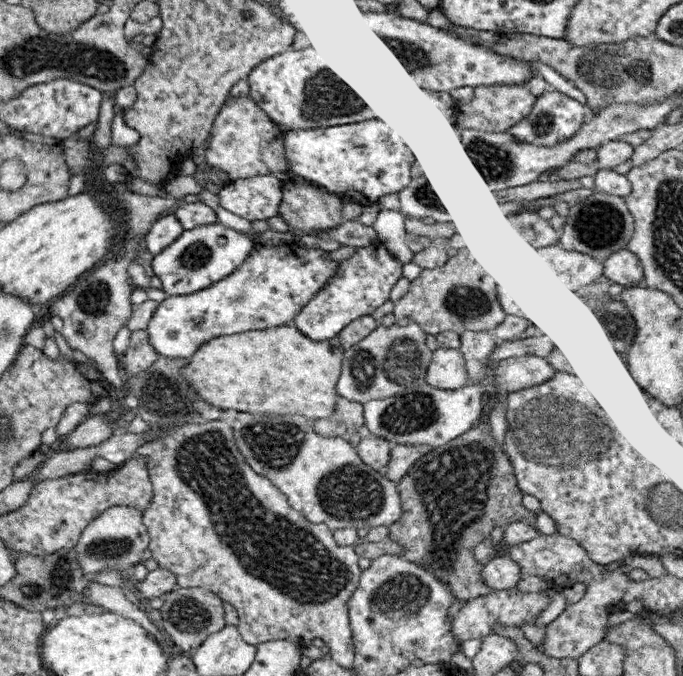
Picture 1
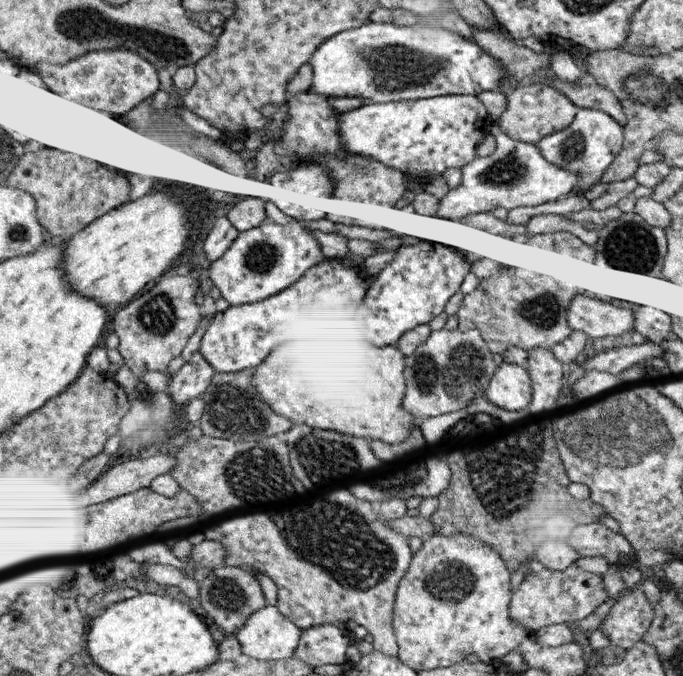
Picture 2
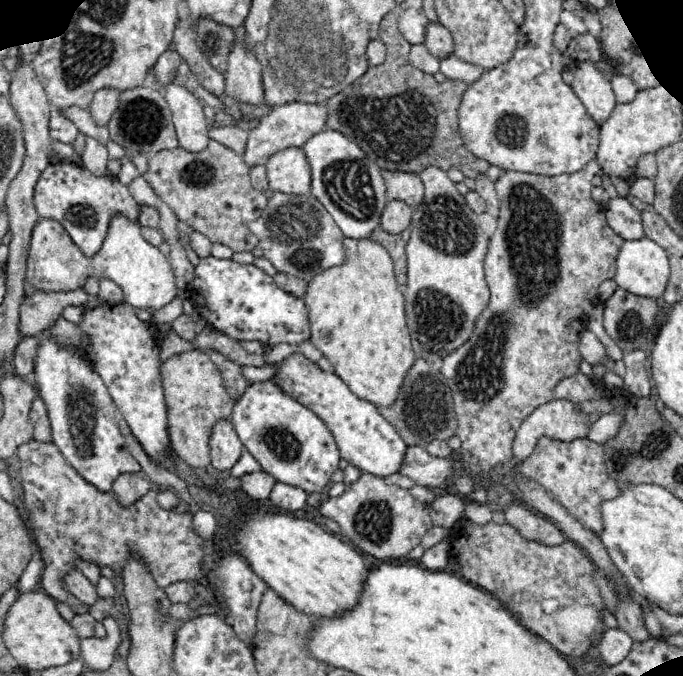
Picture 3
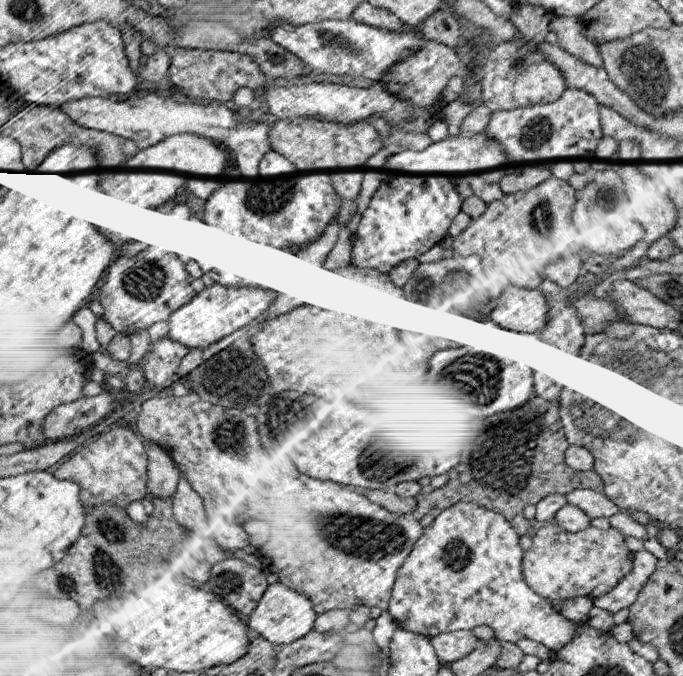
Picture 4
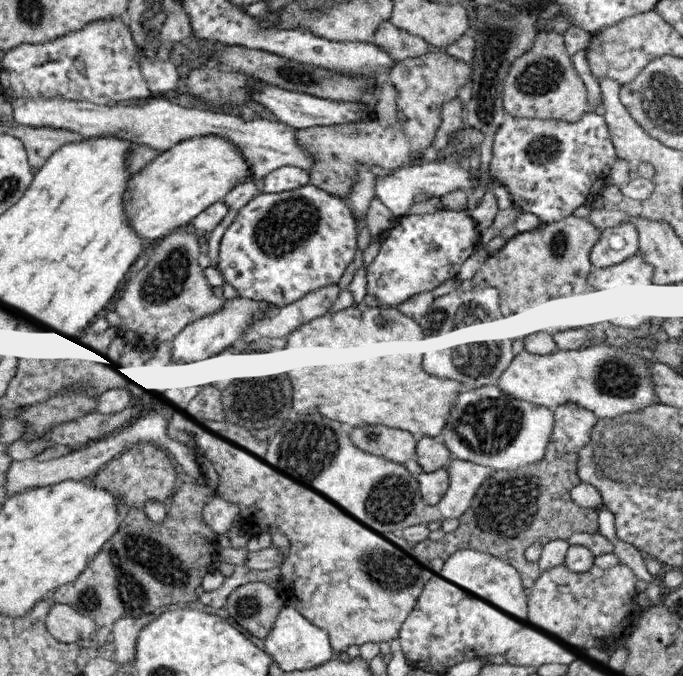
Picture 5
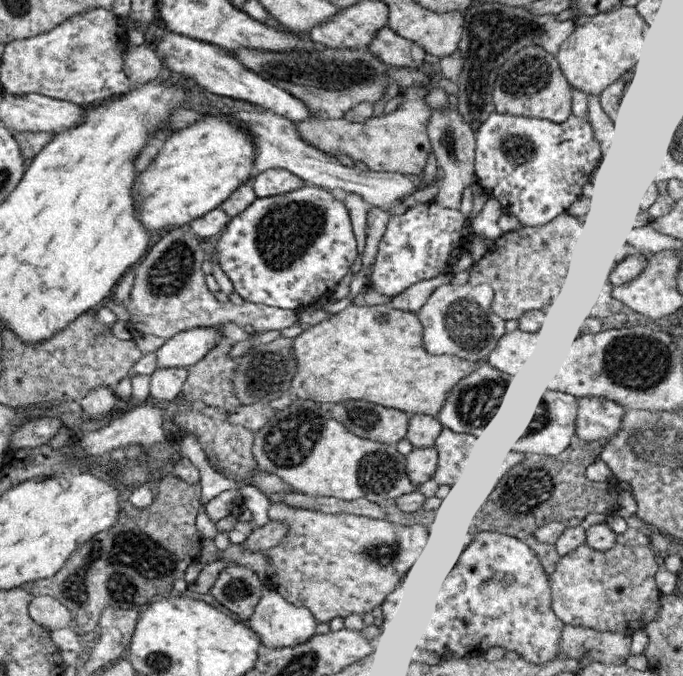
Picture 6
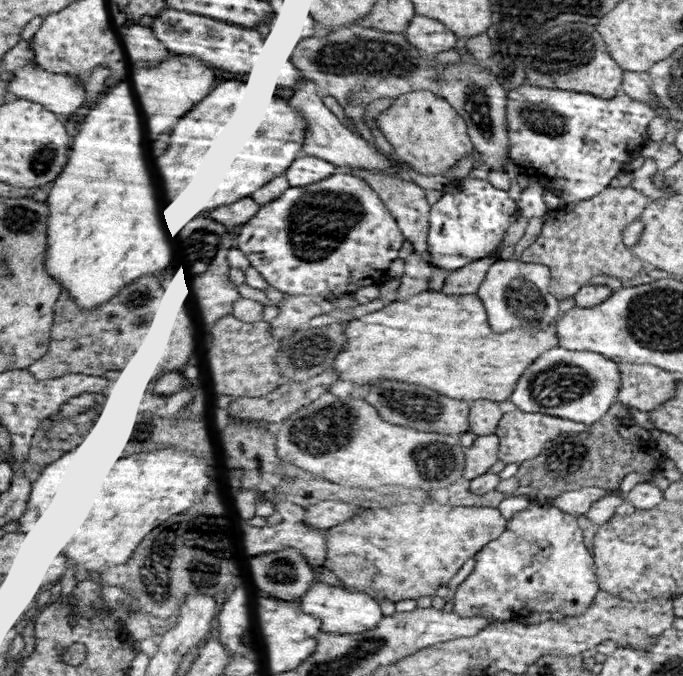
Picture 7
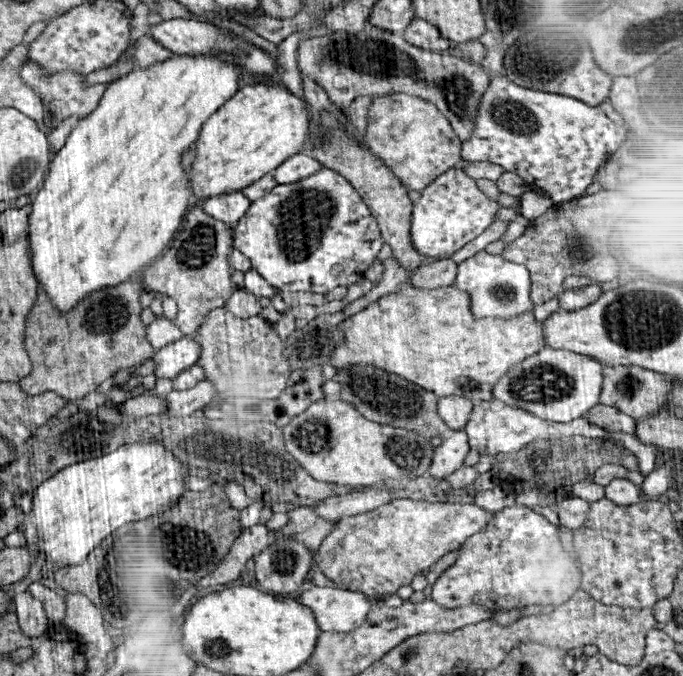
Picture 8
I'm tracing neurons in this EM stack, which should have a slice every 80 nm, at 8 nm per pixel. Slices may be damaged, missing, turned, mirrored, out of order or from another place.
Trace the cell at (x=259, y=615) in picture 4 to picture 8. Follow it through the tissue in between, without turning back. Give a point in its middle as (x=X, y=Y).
(x=339, y=611)

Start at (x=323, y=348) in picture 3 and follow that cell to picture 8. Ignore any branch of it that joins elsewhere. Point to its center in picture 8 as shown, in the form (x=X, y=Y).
(x=429, y=337)

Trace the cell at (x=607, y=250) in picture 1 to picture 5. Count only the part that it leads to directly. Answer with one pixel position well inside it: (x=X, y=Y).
(x=613, y=245)

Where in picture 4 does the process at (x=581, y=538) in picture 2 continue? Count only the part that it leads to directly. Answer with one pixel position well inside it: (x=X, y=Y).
(x=594, y=505)

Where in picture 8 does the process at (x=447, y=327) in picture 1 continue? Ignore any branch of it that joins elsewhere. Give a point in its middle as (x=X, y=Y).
(x=571, y=239)

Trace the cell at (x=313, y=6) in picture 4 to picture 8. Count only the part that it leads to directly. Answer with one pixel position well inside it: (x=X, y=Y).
(x=392, y=12)

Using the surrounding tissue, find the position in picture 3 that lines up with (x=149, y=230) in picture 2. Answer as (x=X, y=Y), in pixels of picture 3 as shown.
(x=301, y=566)

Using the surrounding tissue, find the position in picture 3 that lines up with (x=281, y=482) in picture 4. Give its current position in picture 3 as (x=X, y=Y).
(x=509, y=316)

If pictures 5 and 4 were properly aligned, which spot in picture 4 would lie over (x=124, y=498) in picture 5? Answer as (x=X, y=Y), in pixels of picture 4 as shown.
(x=101, y=485)

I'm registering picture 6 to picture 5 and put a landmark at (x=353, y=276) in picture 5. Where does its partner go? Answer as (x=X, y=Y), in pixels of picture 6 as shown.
(x=348, y=277)

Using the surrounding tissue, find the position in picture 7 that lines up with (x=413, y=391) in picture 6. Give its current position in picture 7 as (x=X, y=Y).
(x=473, y=378)

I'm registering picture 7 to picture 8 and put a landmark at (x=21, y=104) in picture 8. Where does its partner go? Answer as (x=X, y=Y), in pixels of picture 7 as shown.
(x=32, y=89)

